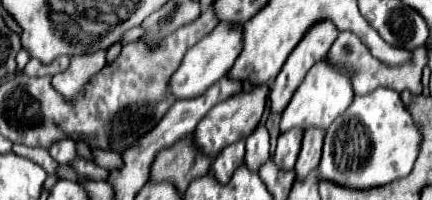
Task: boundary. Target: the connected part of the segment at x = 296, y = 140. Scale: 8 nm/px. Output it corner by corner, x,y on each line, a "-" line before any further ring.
291,129
287,133
281,133
279,135
279,141
277,141
277,149
273,153
273,163
283,171
289,171
293,169
295,161
297,161
297,155
299,155
299,149
301,149
301,139
303,139
303,133
301,129

